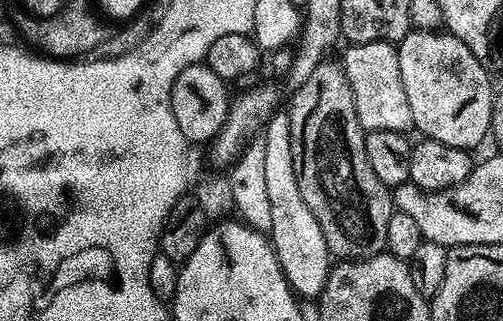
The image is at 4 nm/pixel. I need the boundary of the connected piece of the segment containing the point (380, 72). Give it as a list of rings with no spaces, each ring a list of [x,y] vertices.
[[[369,42],[345,47],[344,69],[356,104],[356,116],[362,129],[409,131],[413,127],[412,108],[408,108],[408,96],[404,93],[404,80],[400,80],[398,48],[393,42]]]

